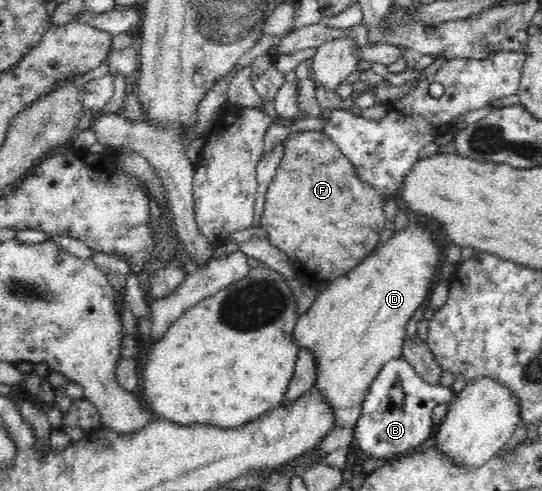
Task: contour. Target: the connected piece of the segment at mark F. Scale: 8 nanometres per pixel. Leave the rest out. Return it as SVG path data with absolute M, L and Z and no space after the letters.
M323 130L291 132L283 141L283 147L283 160L267 188L259 228L268 234L270 244L286 254L301 277L313 283L336 280L376 251L380 235L386 229L382 209L385 199L357 176L352 162Z

